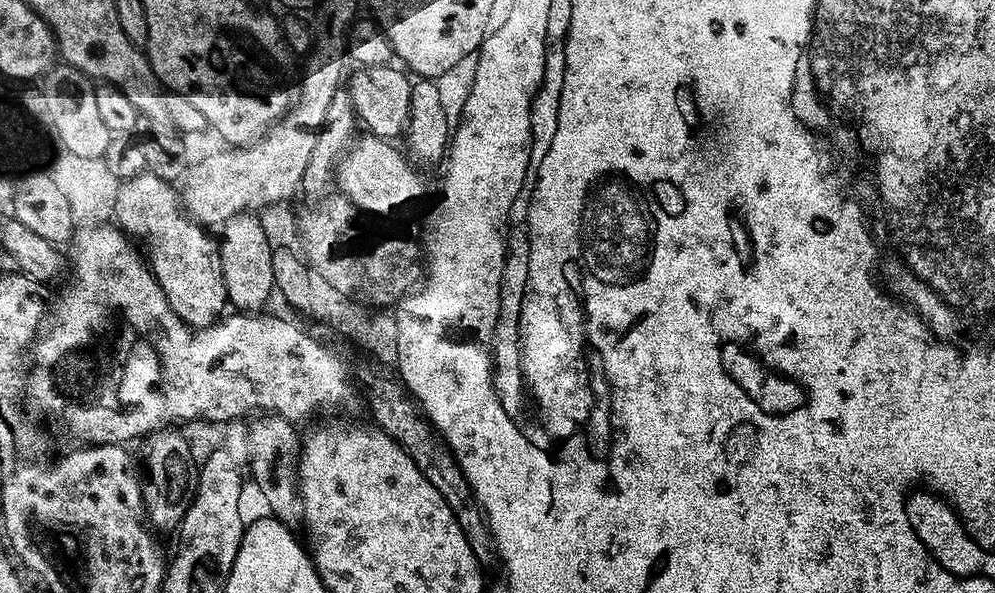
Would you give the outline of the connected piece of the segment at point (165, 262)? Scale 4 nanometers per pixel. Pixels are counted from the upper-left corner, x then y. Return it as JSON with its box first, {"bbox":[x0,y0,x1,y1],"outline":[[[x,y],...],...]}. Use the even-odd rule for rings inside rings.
{"bbox":[114,171,229,328],"outline":[[[141,171],[136,177],[121,183],[114,220],[129,237],[135,238],[146,249],[146,259],[152,273],[162,286],[174,314],[178,314],[178,318],[185,320],[191,328],[208,328],[225,315],[229,303],[226,286],[223,284],[220,246],[217,237],[212,237],[205,225],[195,223],[188,215],[182,207],[181,193],[172,188],[175,187],[169,181],[158,178],[153,172]]]}

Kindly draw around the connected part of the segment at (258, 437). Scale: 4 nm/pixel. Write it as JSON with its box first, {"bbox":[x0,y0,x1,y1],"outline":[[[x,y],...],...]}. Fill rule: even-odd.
{"bbox":[247,414,301,525],"outline":[[[260,414],[247,425],[247,463],[252,463],[252,480],[258,491],[264,495],[273,517],[291,525],[292,519],[301,515],[298,495],[298,469],[300,466],[301,433],[296,433],[297,425],[291,420],[271,414]]]}

